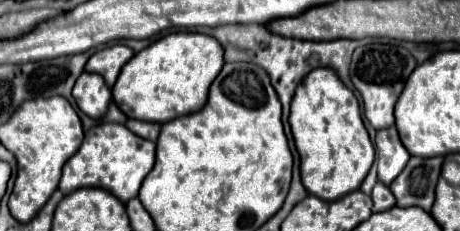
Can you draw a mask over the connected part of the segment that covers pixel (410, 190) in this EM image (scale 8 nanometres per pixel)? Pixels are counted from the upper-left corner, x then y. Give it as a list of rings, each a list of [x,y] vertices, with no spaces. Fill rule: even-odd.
[[[411,157],[403,173],[389,185],[399,207],[421,207],[431,211],[435,201],[435,185],[441,175],[443,157]]]

